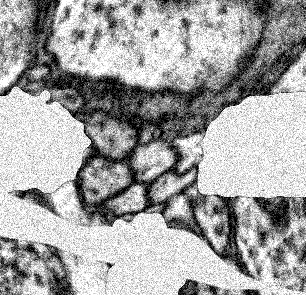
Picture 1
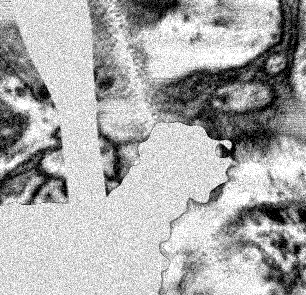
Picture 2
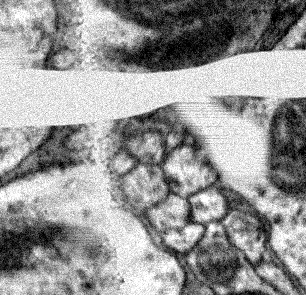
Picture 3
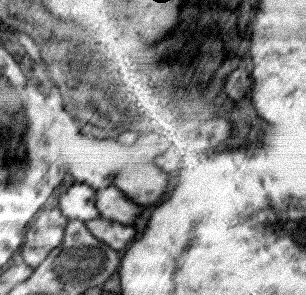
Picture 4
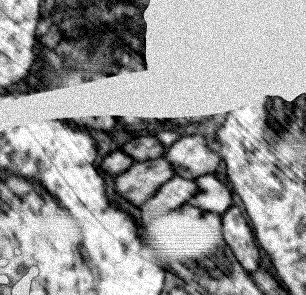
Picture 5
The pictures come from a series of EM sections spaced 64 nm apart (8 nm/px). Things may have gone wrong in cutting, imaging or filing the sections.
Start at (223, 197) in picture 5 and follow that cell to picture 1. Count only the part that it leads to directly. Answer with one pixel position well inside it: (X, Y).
(166, 186)

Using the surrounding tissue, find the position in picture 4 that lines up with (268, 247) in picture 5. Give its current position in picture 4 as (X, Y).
(10, 243)

